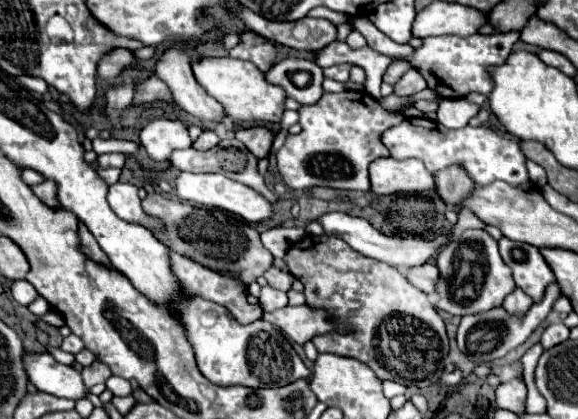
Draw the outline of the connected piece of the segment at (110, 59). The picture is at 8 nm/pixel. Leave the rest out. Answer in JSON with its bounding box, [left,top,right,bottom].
[98,50,134,80]

